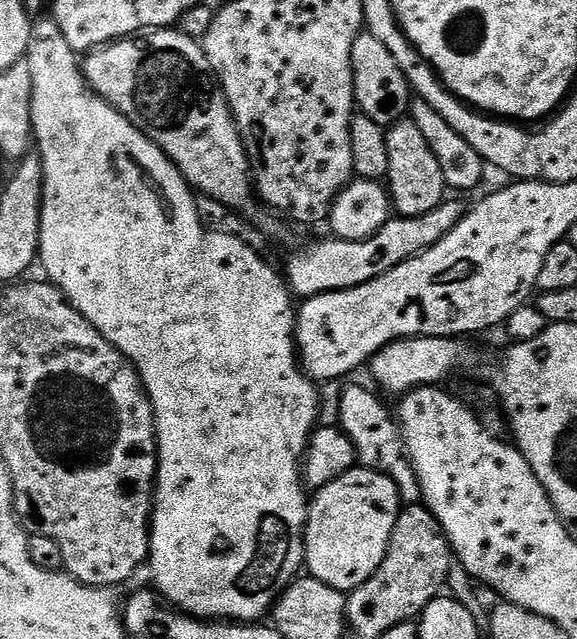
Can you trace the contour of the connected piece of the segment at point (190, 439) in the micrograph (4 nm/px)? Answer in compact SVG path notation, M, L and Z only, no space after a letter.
M46 19L46 21L35 20L33 22L30 30L30 52L26 54L25 60L29 63L32 71L32 103L30 104L30 114L34 124L32 137L36 142L37 156L42 163L42 214L40 215L40 239L38 240L40 265L46 268L47 275L45 274L45 276L65 295L66 300L70 302L70 306L76 311L80 311L80 315L84 315L84 319L88 319L88 323L92 323L92 327L96 327L96 331L100 331L100 335L104 335L104 339L108 339L108 343L112 343L112 347L116 347L116 351L120 351L134 364L138 378L142 380L142 385L146 388L146 393L150 397L150 406L154 412L154 430L158 436L158 476L154 482L154 500L150 511L150 556L148 558L153 577L153 588L173 608L194 619L201 619L207 623L261 622L263 620L262 616L265 613L267 616L273 610L274 603L281 597L282 592L303 572L306 559L305 536L308 493L302 483L302 458L306 456L306 446L310 443L310 435L319 424L320 396L319 386L307 376L307 373L299 364L298 347L295 344L295 298L292 296L283 274L279 270L277 273L260 254L254 253L251 257L242 258L242 241L240 238L233 237L230 233L209 233L202 226L202 217L198 214L197 203L194 202L194 197L196 198L195 190L190 188L190 184L186 182L182 172L151 137L141 133L119 109L113 109L104 98L91 90L90 86L86 84L83 66L80 64L73 47L68 43L68 39L64 39L60 27L52 19Z

